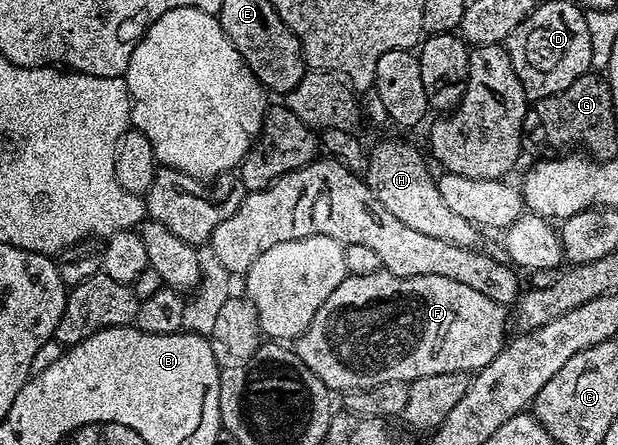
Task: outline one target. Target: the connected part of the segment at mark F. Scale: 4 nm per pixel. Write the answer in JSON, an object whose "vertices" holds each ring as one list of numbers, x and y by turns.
{"vertices":[[383,270,374,274,348,275,338,290,318,306,314,322,296,337,294,351,304,365,336,394,360,392,399,380,411,382,430,374,475,374,504,348,504,331,508,328,504,312,505,305,496,304,486,298,486,294,478,294,478,290,470,290,470,286,462,286,462,282,454,282,454,278,396,276]]}

